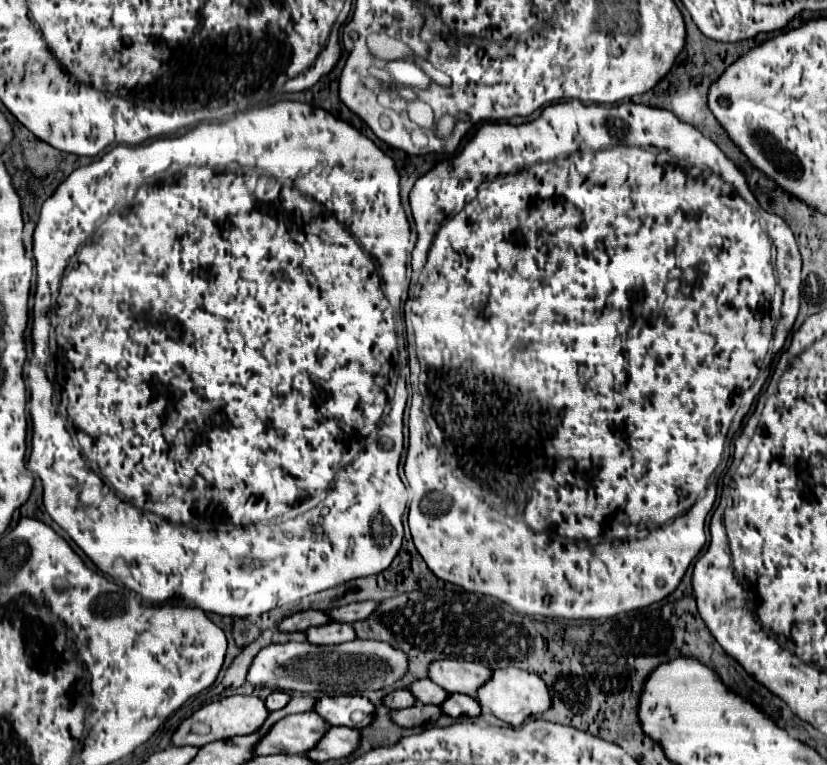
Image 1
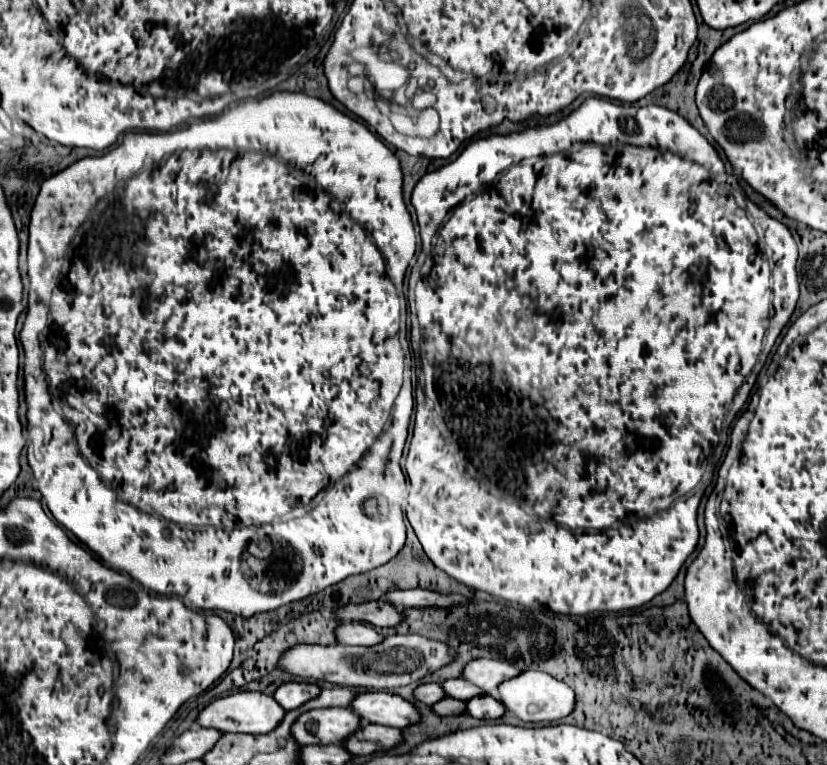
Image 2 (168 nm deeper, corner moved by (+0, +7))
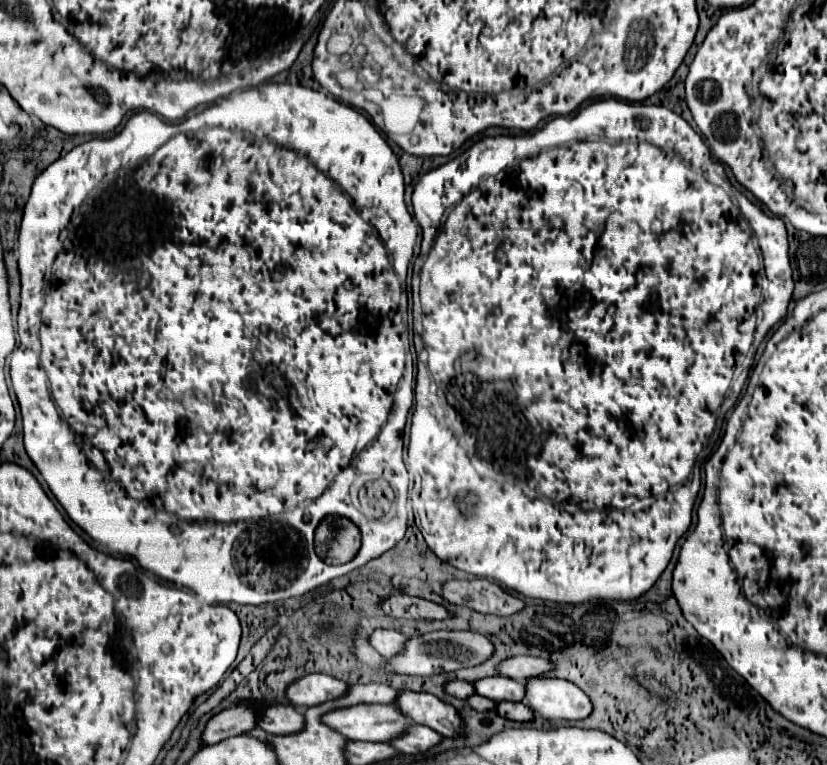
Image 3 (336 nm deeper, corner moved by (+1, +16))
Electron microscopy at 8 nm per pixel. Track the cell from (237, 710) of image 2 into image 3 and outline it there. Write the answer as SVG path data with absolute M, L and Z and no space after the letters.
M269 706L265 712L261 712L259 728L265 730L267 734L273 736L287 736L287 734L297 734L305 728L305 718L299 714L295 706Z

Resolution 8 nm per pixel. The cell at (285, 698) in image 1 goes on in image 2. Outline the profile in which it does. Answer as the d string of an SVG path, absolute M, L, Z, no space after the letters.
M288 681L282 683L276 691L274 691L274 699L278 701L278 705L282 705L284 709L296 709L302 703L306 703L308 699L316 697L320 693L320 687L316 683L300 683L300 681Z

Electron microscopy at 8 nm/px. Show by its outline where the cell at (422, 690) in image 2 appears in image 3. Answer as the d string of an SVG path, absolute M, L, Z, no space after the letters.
M453 680L447 684L447 692L453 694L455 698L469 698L475 694L475 688L471 682L461 682L461 680Z

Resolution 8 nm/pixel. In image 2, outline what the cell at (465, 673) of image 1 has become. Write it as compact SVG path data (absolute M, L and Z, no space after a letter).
M474 659L466 663L462 671L462 679L470 681L472 685L478 685L484 693L494 695L496 685L518 675L520 671L508 663L508 661L496 661L496 659Z

